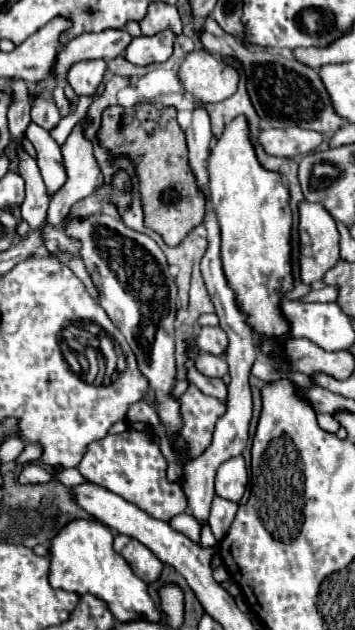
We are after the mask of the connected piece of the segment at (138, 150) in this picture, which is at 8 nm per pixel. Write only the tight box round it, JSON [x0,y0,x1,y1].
[97,104,205,246]

